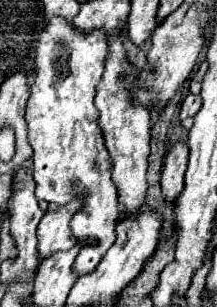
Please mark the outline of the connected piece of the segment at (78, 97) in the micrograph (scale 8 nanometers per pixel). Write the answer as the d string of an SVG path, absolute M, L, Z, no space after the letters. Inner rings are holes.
M53 17L49 25L41 31L37 43L37 57L35 57L35 83L31 85L31 97L27 101L27 125L29 125L29 141L33 147L33 163L35 163L35 183L37 183L37 199L45 199L49 203L67 205L69 201L81 201L81 209L71 217L71 231L81 247L75 263L73 273L81 277L91 273L107 249L115 241L115 225L121 219L121 209L117 205L117 191L113 189L113 181L109 179L111 159L105 149L103 135L97 127L97 107L93 103L97 85L105 71L107 59L107 39L101 31L93 33L77 33L71 23L65 19Z

